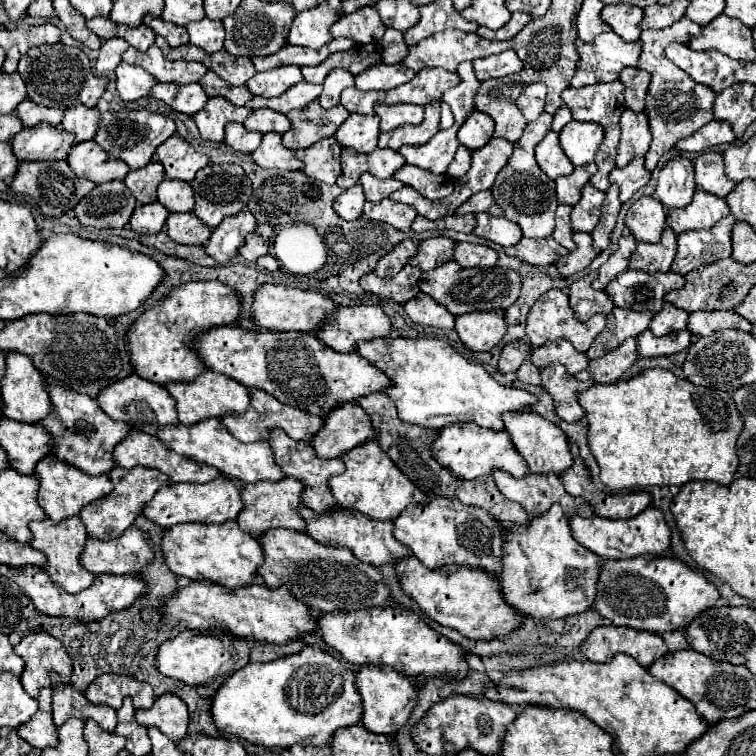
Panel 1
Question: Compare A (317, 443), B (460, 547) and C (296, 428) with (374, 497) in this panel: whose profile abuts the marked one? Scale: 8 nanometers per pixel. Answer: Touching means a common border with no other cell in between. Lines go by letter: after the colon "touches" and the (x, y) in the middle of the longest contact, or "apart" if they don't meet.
A: touches (357, 445)
B: touches (411, 504)
C: apart

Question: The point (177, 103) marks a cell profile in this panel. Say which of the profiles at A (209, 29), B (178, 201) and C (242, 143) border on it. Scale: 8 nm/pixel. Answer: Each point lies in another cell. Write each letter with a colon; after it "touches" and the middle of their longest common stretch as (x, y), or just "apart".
A: apart
B: apart
C: apart

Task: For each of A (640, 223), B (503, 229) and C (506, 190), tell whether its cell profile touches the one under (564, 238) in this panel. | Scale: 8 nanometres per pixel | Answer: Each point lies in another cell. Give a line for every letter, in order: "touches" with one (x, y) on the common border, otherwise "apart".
A: apart
B: apart
C: touches (554, 220)

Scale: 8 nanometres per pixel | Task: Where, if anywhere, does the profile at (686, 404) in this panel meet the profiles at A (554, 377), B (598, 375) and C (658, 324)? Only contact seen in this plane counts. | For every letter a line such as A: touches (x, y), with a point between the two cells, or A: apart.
A: touches (577, 400)
B: touches (609, 383)
C: apart

